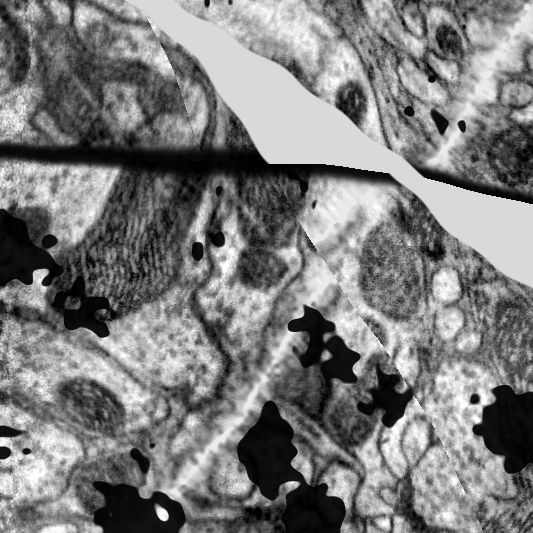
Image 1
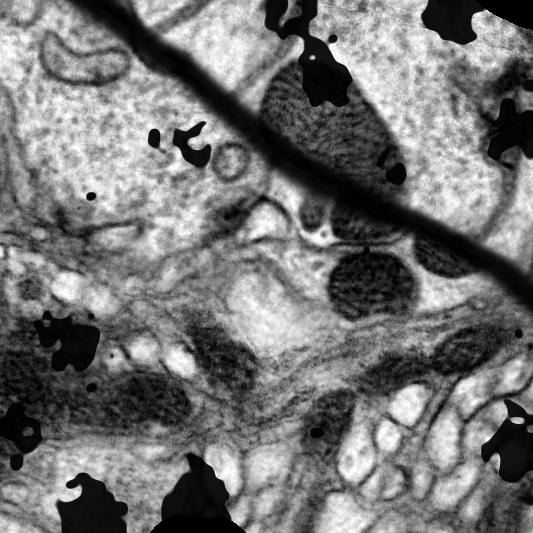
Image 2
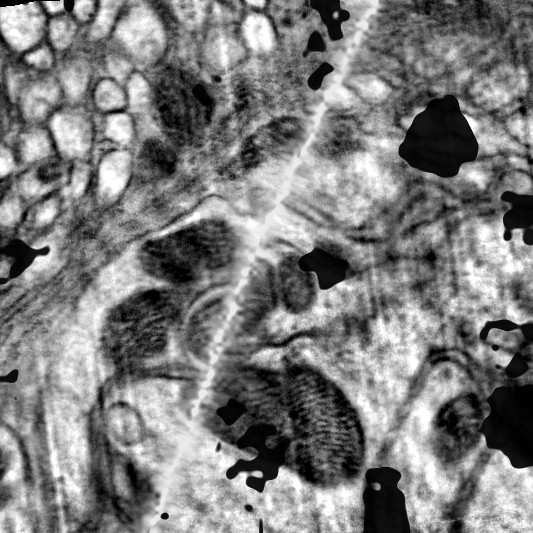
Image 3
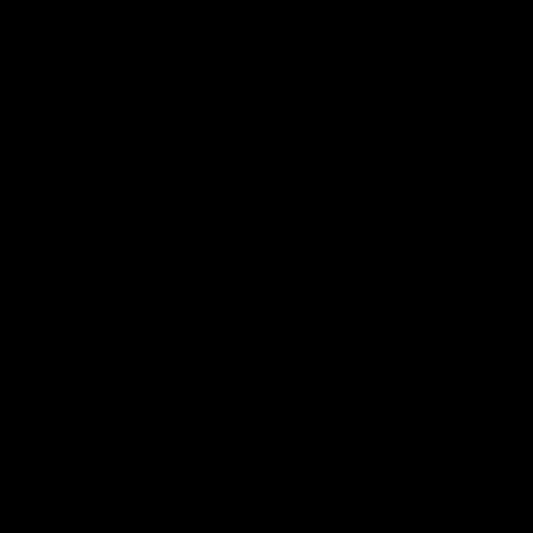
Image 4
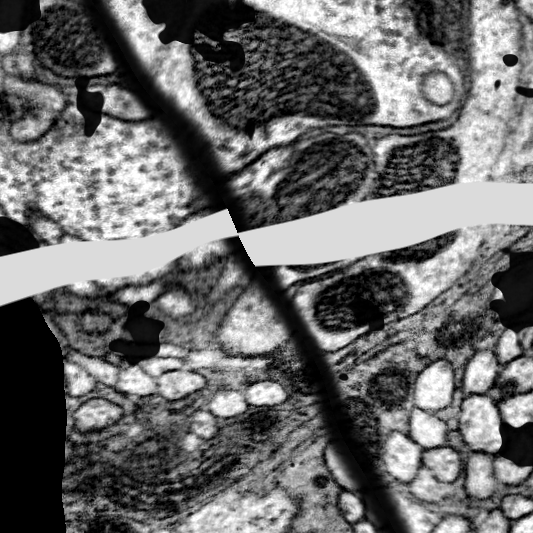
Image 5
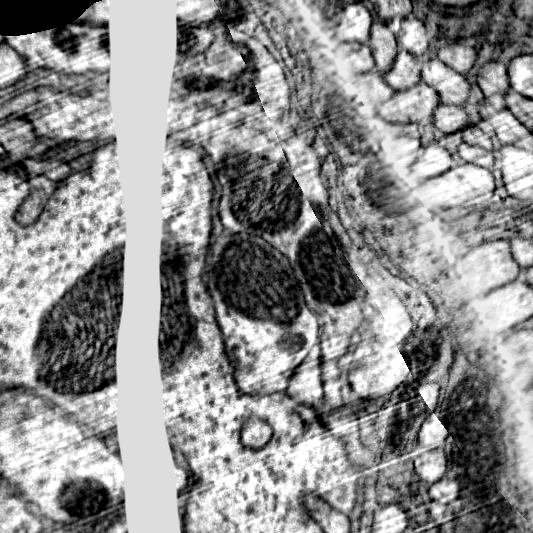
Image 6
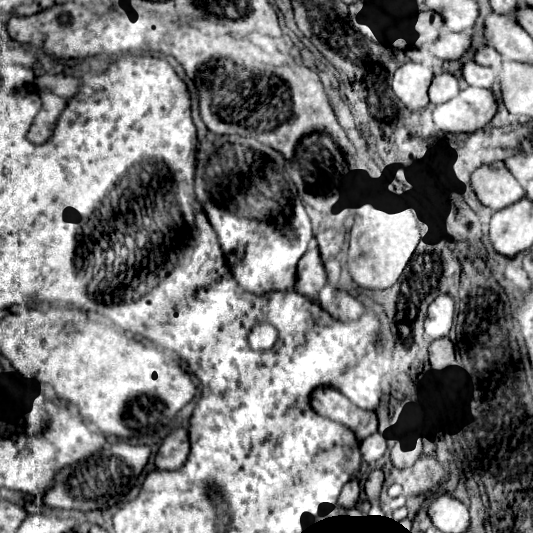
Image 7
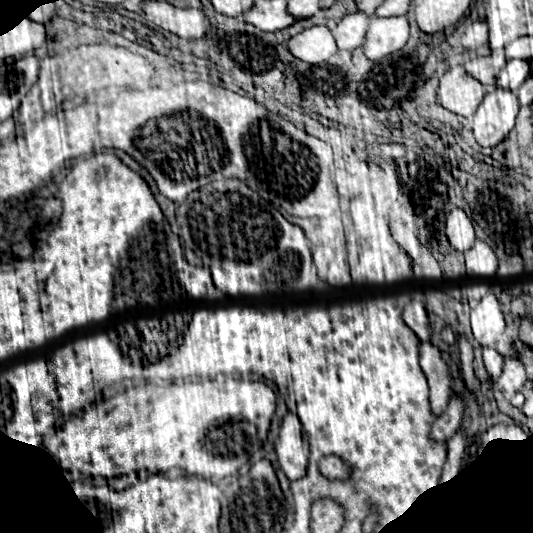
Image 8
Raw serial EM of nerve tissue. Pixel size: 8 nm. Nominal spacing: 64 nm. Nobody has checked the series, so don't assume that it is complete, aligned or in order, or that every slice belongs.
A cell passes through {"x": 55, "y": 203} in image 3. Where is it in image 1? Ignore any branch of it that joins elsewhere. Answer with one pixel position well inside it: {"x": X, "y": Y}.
{"x": 414, "y": 20}

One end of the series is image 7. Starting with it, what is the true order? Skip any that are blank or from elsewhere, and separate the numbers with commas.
7, 6, 2, 8, 5, 3, 1

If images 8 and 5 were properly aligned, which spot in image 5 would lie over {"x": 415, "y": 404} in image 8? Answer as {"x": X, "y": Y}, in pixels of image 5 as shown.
{"x": 89, "y": 229}

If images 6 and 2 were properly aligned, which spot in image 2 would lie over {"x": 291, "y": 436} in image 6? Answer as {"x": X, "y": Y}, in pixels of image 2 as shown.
{"x": 215, "y": 202}

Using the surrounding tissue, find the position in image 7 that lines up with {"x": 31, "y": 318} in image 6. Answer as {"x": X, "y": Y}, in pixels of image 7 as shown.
{"x": 66, "y": 234}

